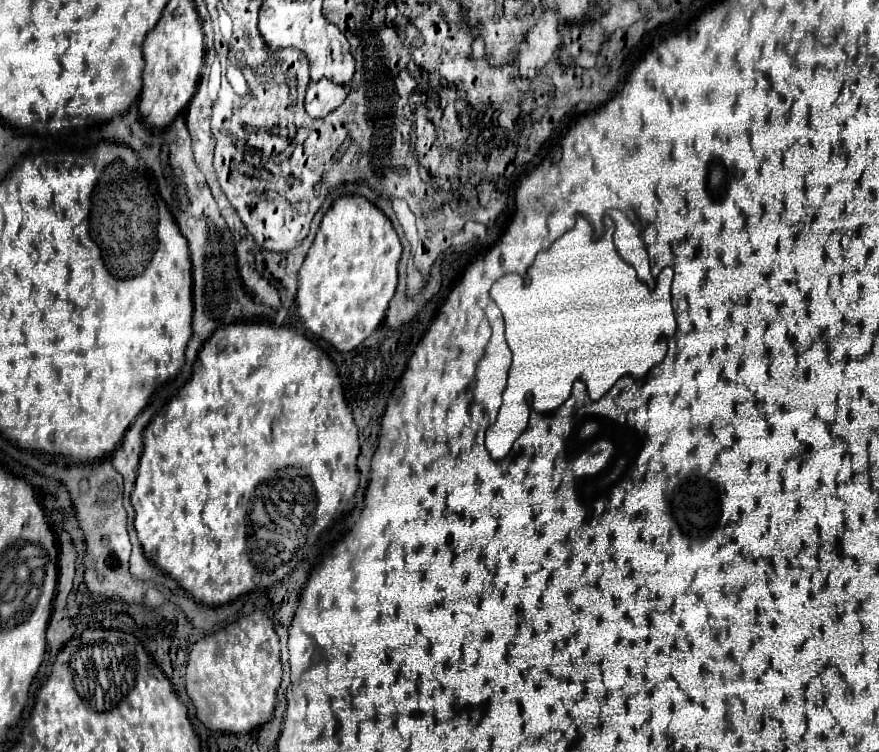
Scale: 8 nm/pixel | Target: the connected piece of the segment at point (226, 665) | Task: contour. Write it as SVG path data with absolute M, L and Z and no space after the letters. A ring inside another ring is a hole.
M255 611L200 639L186 665L186 689L196 705L198 719L212 731L250 733L272 719L276 689L282 683L280 645L272 621Z

